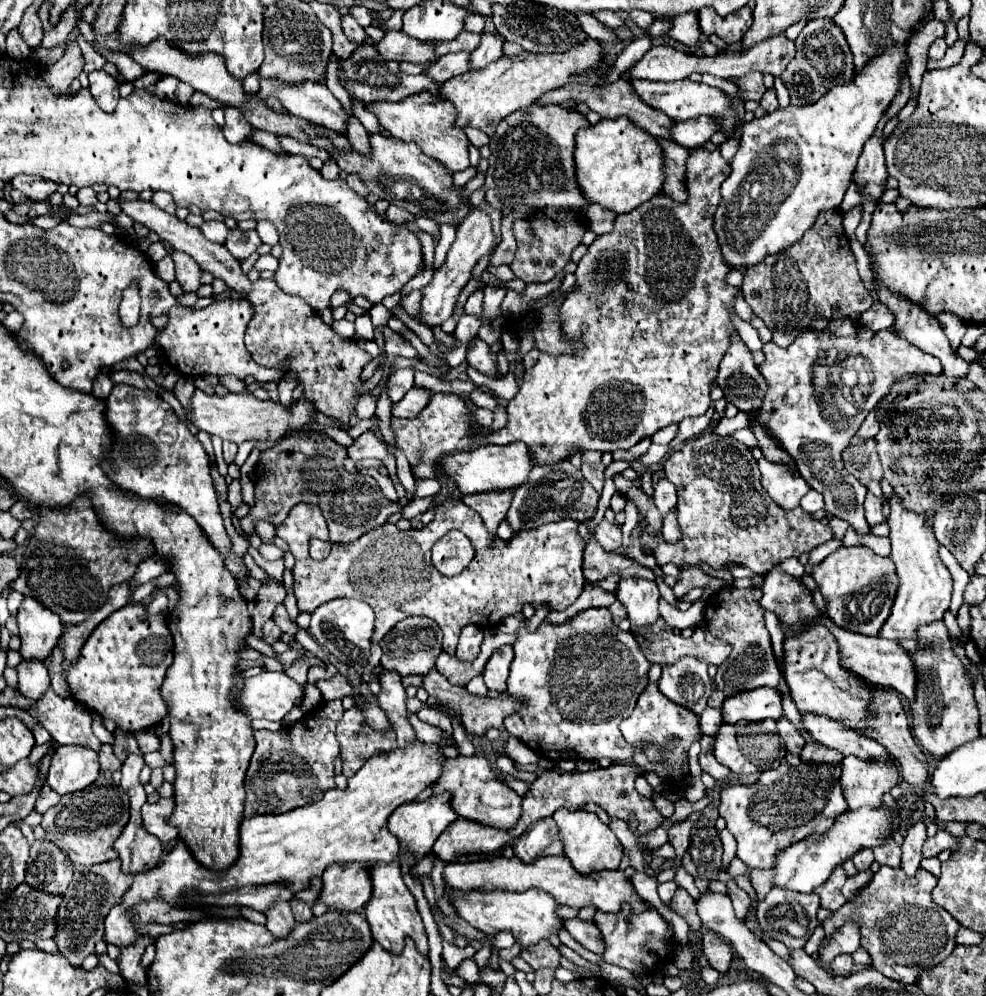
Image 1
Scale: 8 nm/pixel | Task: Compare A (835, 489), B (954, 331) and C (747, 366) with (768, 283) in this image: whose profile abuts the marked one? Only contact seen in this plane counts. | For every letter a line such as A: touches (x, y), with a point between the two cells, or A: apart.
A: touches (792, 340)
B: apart
C: apart

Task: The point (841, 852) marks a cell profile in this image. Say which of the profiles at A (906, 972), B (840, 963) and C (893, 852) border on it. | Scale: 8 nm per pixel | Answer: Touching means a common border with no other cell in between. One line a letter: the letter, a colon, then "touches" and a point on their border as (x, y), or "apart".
A: apart
B: apart
C: touches (882, 842)

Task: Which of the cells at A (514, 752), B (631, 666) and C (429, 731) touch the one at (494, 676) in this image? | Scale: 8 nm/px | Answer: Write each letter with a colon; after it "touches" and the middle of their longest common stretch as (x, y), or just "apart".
A: apart
B: touches (509, 667)
C: apart

